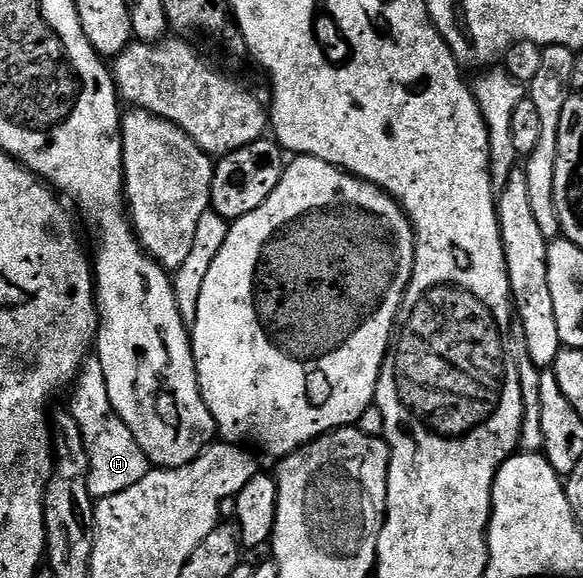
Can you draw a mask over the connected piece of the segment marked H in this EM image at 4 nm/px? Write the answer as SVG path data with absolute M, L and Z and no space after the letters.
M95 356L85 358L80 365L71 394L72 418L80 429L79 441L88 453L88 491L92 499L99 500L126 492L126 488L134 488L134 484L148 474L150 463L146 452L138 448L134 432L126 428L114 404L110 404L110 392L106 392L106 372L102 372L102 364Z

